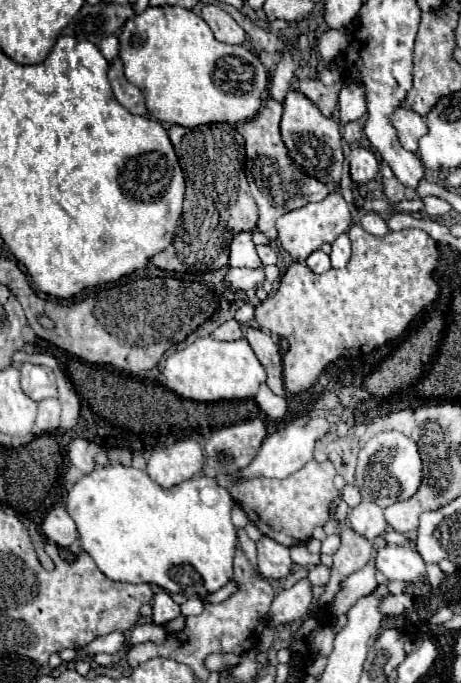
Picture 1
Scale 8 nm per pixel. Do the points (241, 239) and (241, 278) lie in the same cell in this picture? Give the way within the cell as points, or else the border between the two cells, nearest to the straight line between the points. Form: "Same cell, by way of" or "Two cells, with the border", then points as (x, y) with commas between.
Two cells, with the border (231, 268), (259, 268), (262, 266)

